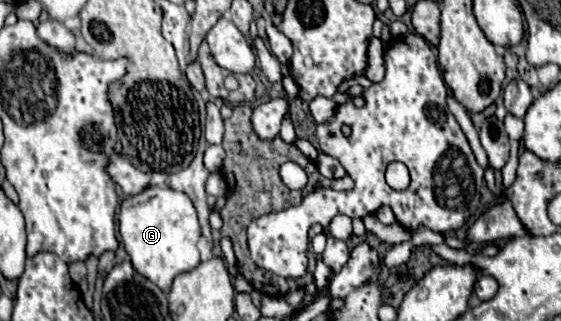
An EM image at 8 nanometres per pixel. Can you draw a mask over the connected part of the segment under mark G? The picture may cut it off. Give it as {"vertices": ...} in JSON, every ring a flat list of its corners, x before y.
{"vertices":[[148,185,144,191,126,197,120,205,120,235,140,275,152,279,162,291,168,291,172,279,184,271,192,271,200,263,196,241,200,237,200,223,194,203,182,191,172,187]]}

